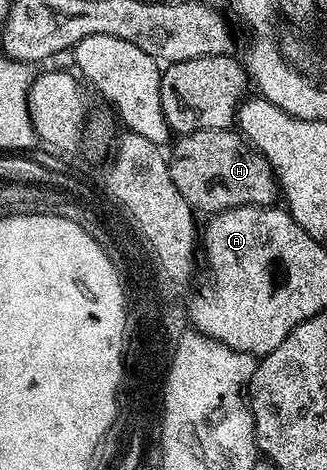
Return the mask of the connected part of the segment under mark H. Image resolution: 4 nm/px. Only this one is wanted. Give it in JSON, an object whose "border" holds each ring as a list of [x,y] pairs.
{"border":[[[236,130],[196,131],[182,135],[176,141],[177,144],[172,144],[173,152],[170,150],[167,155],[169,176],[175,189],[179,189],[189,206],[198,212],[216,213],[236,207],[271,207],[278,202],[279,188],[273,175],[273,166],[255,148],[249,146]]]}

